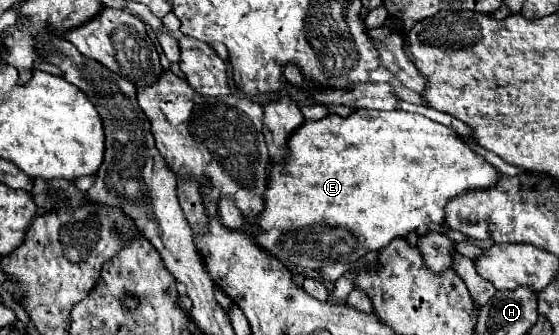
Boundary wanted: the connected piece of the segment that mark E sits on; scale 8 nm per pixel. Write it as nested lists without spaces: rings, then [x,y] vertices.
[[[357,109],[349,117],[339,115],[327,115],[317,121],[305,121],[297,131],[291,133],[289,141],[289,161],[283,167],[271,165],[271,177],[269,187],[265,191],[265,211],[257,219],[257,227],[247,227],[249,233],[255,235],[257,243],[283,263],[287,263],[291,269],[323,269],[333,263],[353,263],[359,257],[363,257],[369,251],[379,251],[381,247],[389,245],[395,237],[407,237],[411,231],[415,231],[419,225],[431,225],[445,221],[445,205],[455,199],[457,195],[465,191],[477,191],[477,189],[491,189],[499,179],[501,173],[489,165],[481,155],[477,155],[451,127],[445,127],[441,123],[435,123],[423,115],[407,113],[407,111],[371,111],[371,109]]]

